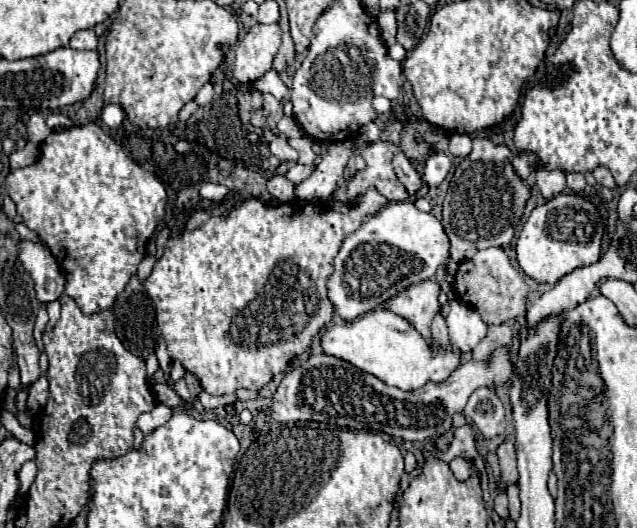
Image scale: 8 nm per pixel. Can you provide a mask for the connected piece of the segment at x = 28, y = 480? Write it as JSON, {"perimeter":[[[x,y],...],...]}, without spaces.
{"perimeter":[[[27,461],[27,463],[21,467],[21,471],[19,471],[19,481],[21,481],[21,489],[25,489],[25,493],[27,493],[27,489],[29,489],[29,485],[33,483],[35,473],[37,473],[35,461]]]}

